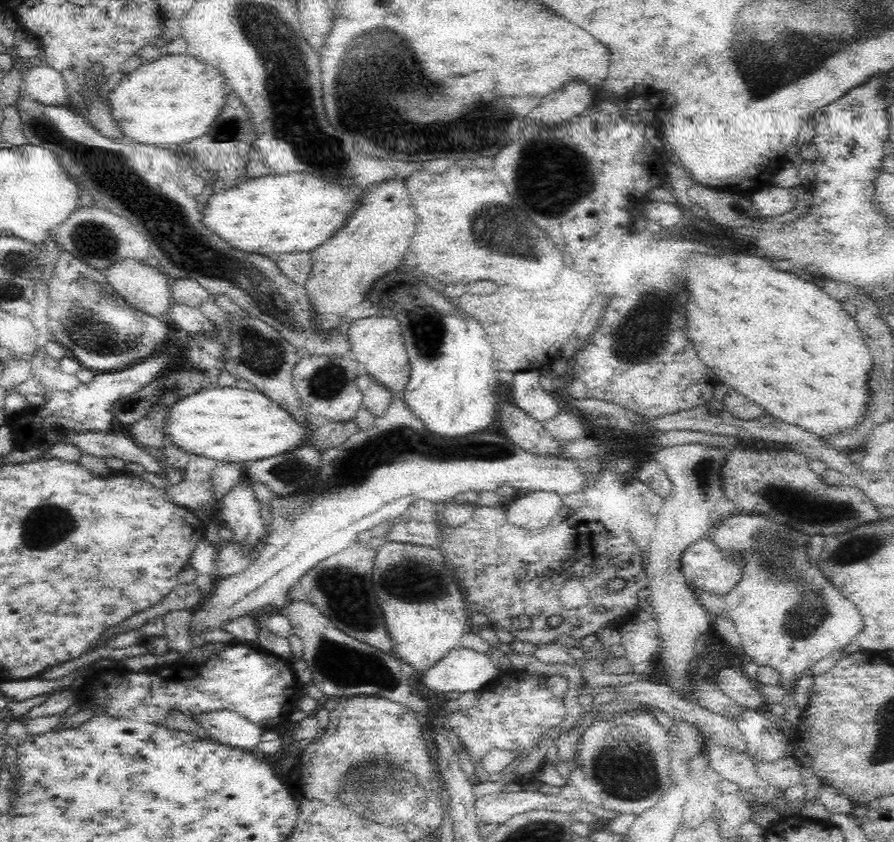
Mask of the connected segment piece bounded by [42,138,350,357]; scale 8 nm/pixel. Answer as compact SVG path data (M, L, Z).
M62 138L62 148L56 146L56 144L42 144L42 147L54 152L57 156L59 164L66 170L67 174L70 174L70 179L76 181L76 185L80 187L80 190L84 194L88 194L94 198L96 206L102 207L118 216L124 217L129 220L135 227L149 240L149 251L151 252L151 261L159 267L159 269L166 275L171 281L175 281L182 278L188 278L198 282L203 288L209 292L213 299L224 302L227 306L234 308L238 311L245 312L251 316L259 318L264 321L268 326L274 328L278 331L278 334L282 338L286 339L292 346L296 347L299 354L305 353L310 356L349 356L350 345L345 334L344 328L330 329L327 333L316 333L314 327L312 327L312 318L314 318L314 311L312 311L312 304L310 299L308 299L308 293L304 285L296 284L290 281L288 278L284 277L277 264L274 261L274 256L266 256L262 254L254 254L253 252L240 252L240 250L234 250L230 248L226 242L218 240L218 236L212 234L207 228L202 224L202 214L201 214L201 204L202 200L189 196L185 191L185 188L181 185L180 172L179 170L179 150L178 148L160 148L160 146L144 146L144 144L124 144L126 148L120 148L122 152L106 152L106 150L100 150L100 148L88 148L84 144L76 144L76 142L70 142L70 140L64 140Z

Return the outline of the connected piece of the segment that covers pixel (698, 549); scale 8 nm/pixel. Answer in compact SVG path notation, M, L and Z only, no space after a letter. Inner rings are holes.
M706 538L691 542L682 553L680 570L693 589L725 595L742 580L743 556L724 558L719 548Z

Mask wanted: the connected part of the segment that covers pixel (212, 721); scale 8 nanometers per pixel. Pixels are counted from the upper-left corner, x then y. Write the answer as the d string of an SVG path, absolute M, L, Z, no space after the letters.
M208 711L194 716L194 721L204 727L210 740L244 751L254 750L268 734L265 728L234 711Z

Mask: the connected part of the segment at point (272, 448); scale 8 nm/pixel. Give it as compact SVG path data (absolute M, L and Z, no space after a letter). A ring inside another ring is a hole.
M250 386L204 388L168 408L165 433L168 442L218 463L249 463L294 450L306 440L309 428L282 410L270 397Z

